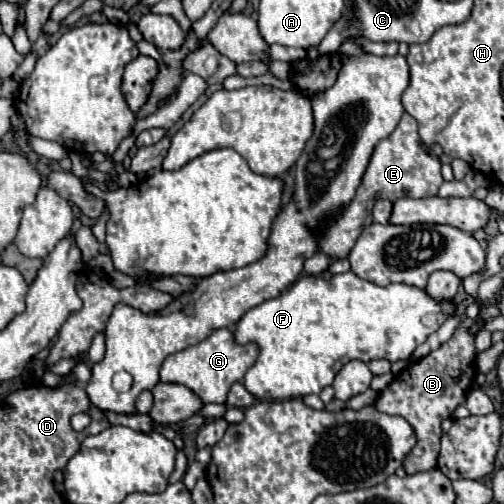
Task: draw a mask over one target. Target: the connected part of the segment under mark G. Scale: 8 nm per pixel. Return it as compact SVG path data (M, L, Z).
M222 327L222 329L214 329L204 341L168 355L160 369L160 381L182 383L190 387L194 393L198 393L204 403L226 403L226 395L232 383L242 381L246 371L254 365L256 357L258 357L256 343L240 345L234 339L234 331Z

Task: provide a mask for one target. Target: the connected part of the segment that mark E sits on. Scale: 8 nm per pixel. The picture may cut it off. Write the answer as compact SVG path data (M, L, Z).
M404 113L398 127L392 131L392 135L388 135L386 139L382 139L374 153L372 159L368 163L368 169L362 175L362 183L356 189L354 199L348 205L342 205L336 213L336 217L328 217L322 219L316 229L316 243L318 249L328 255L328 257L336 257L336 259L346 259L348 253L352 251L360 231L364 227L368 227L372 223L372 207L378 199L402 199L402 197L434 197L438 193L438 187L442 183L442 175L440 175L440 159L432 153L426 151L426 147L422 145L420 137L418 137L418 123L412 115Z

